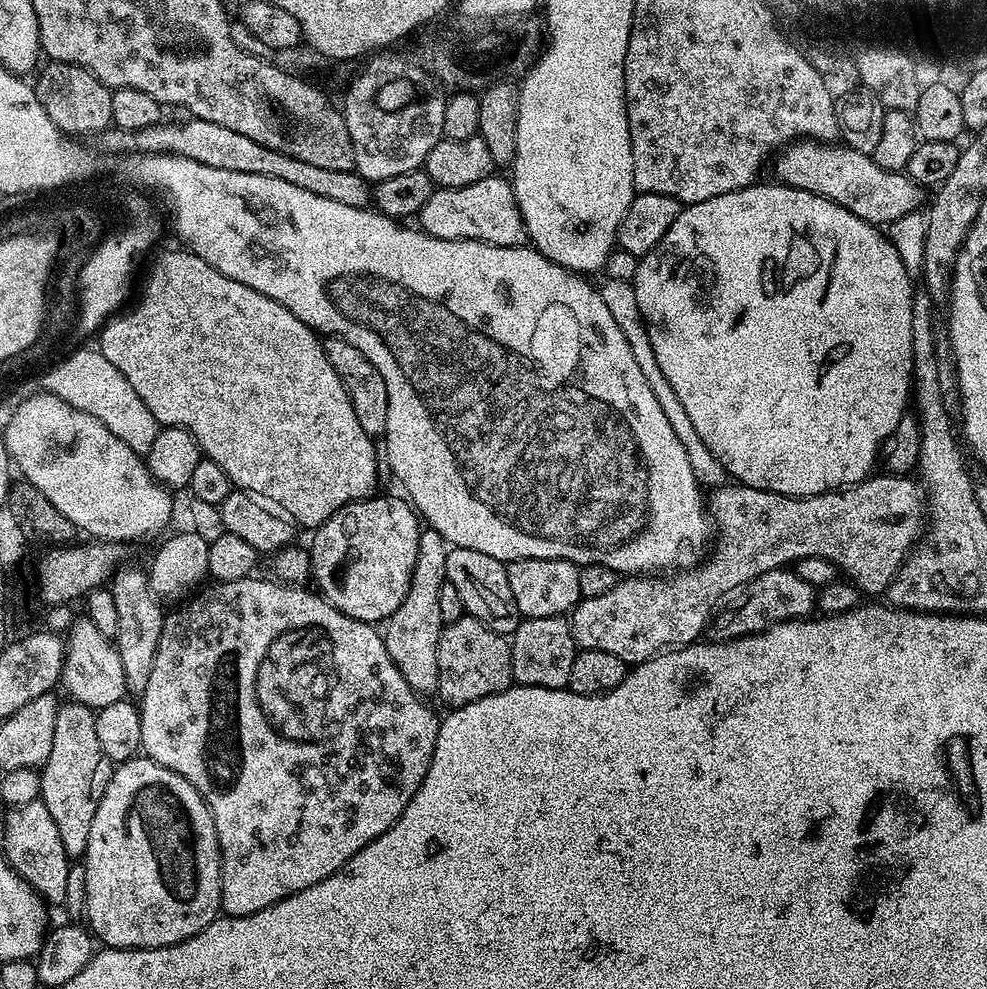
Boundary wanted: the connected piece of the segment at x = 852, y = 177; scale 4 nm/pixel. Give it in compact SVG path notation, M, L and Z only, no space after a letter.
M794 140L780 149L774 160L775 164L775 179L779 183L818 194L850 210L850 214L858 214L858 218L862 218L867 224L895 225L898 218L917 211L926 200L925 189L908 179L904 172L882 170L882 166L874 163L871 156L836 142Z

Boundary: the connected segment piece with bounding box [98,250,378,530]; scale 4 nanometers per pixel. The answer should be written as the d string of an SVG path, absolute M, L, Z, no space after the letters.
M190 250L184 252L164 252L156 260L156 265L152 268L152 273L148 276L148 285L144 288L144 293L140 296L140 301L136 304L133 312L117 315L108 321L106 325L98 333L98 350L106 358L106 362L112 363L114 367L126 378L126 382L130 382L130 386L134 386L134 390L138 394L138 398L142 398L142 402L150 410L150 414L154 414L157 425L166 428L185 428L191 436L196 439L201 453L207 459L218 462L218 466L222 466L222 470L226 470L226 474L230 478L233 489L251 494L253 497L259 498L261 501L267 502L269 505L275 506L283 512L289 521L295 522L297 525L305 524L308 530L315 530L321 524L327 522L339 508L345 508L348 504L353 504L356 500L366 500L369 496L377 491L376 488L376 452L378 456L378 448L374 445L373 437L366 434L366 430L362 430L362 426L358 423L358 414L354 414L354 406L348 397L346 386L342 386L342 378L338 378L338 374L334 370L334 366L330 366L330 358L326 358L324 353L324 345L321 337L312 329L308 328L298 318L294 318L294 314L290 314L290 310L286 310L286 306L282 306L278 302L274 302L274 298L266 298L266 294L258 294L258 290L250 290L250 286L242 286L242 282L234 282L234 278L226 278L226 274L222 274L218 270L214 270L214 266L210 266L210 262L206 262L202 258L198 258Z

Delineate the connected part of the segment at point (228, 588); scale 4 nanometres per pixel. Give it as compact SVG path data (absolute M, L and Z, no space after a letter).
M249 578L238 582L226 582L225 584L213 583L211 585L213 588L205 587L199 594L193 595L183 605L185 608L181 612L169 611L165 615L158 650L154 658L154 670L150 670L150 682L146 682L146 690L138 700L140 717L142 718L142 742L140 746L143 755L147 759L166 766L166 770L174 770L174 774L186 778L186 782L190 782L190 786L194 786L194 790L198 790L198 794L208 801L208 808L212 811L218 842L220 843L220 906L225 917L249 916L266 906L278 903L282 898L295 896L297 892L322 882L327 876L333 876L334 873L340 871L347 864L350 857L362 851L371 840L377 840L386 830L390 830L390 826L394 826L397 818L404 813L406 806L412 801L414 794L420 789L426 778L426 770L430 766L432 755L436 749L436 739L438 738L441 721L441 717L436 716L435 710L424 701L427 699L421 693L415 692L406 682L406 678L402 678L398 666L394 666L394 662L386 650L383 635L373 625L342 614L331 602L324 599L319 591L313 590L311 587L308 589L304 588L308 586L297 586L292 582L277 582L275 579L272 579L273 581L256 579Z

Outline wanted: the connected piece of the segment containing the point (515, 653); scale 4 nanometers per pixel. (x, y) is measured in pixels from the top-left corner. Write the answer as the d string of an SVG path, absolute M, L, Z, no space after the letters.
M564 616L524 618L510 637L512 645L512 678L525 688L567 688L570 666L578 651L572 637L571 623Z

